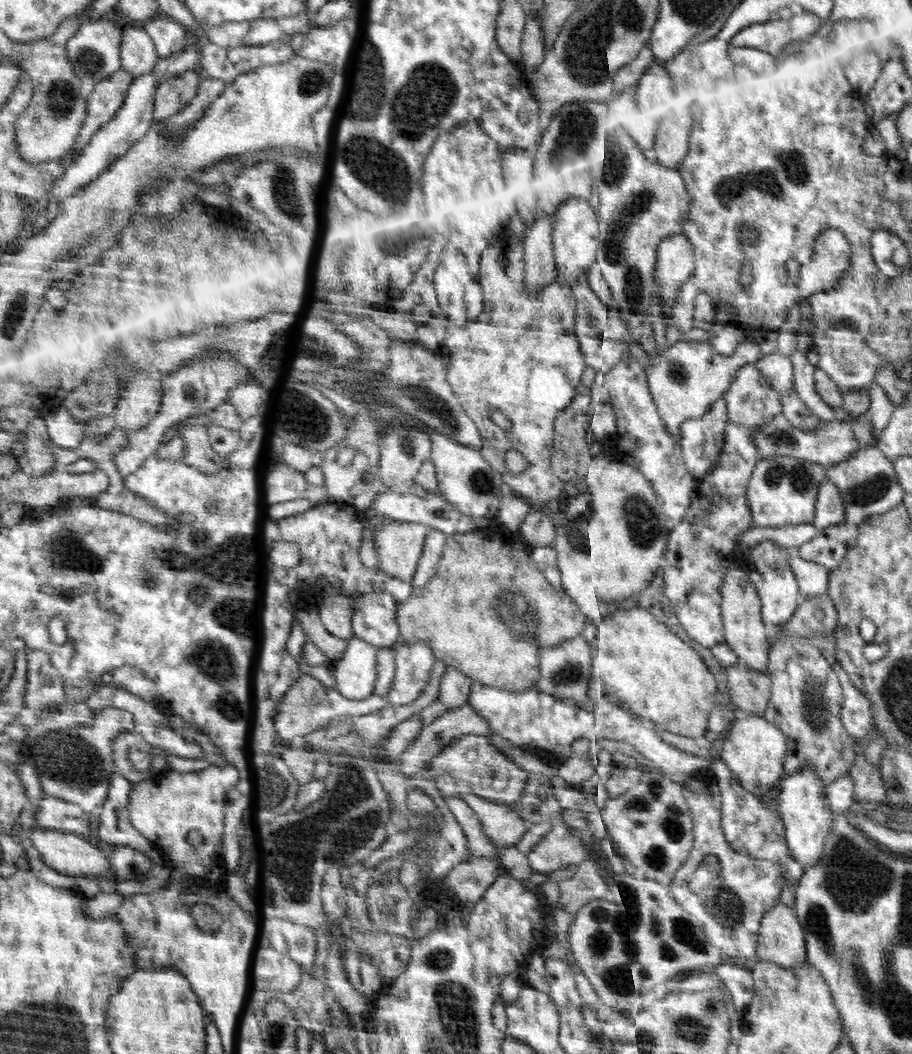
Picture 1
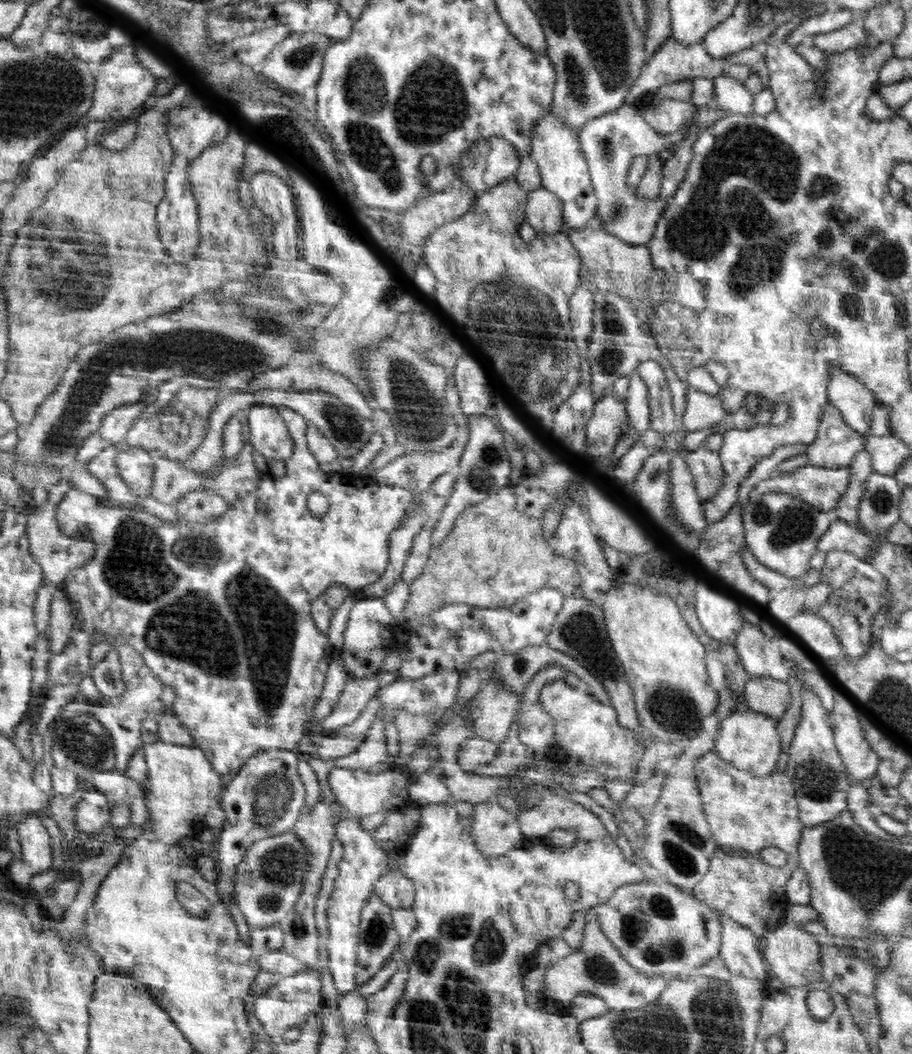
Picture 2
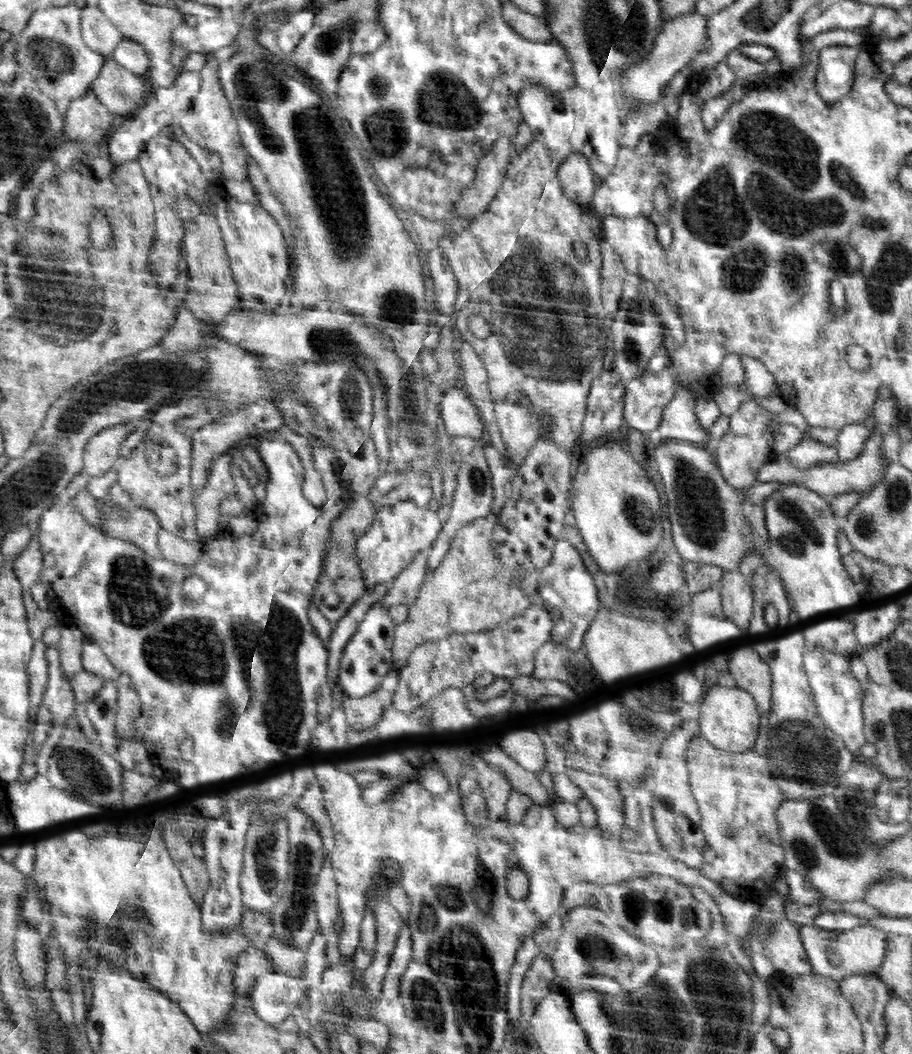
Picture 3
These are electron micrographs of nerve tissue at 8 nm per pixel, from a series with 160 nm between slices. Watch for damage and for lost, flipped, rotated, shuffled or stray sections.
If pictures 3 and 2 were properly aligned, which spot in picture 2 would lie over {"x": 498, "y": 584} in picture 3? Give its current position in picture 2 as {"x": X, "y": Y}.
{"x": 502, "y": 559}

